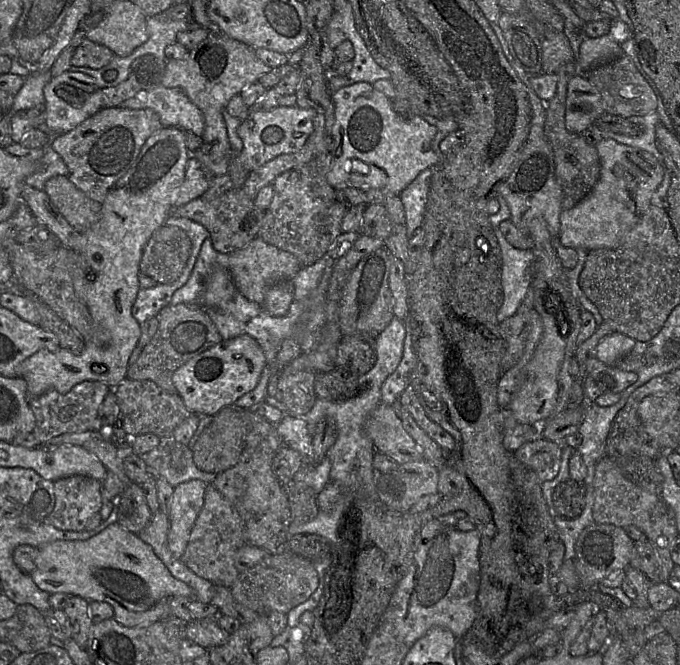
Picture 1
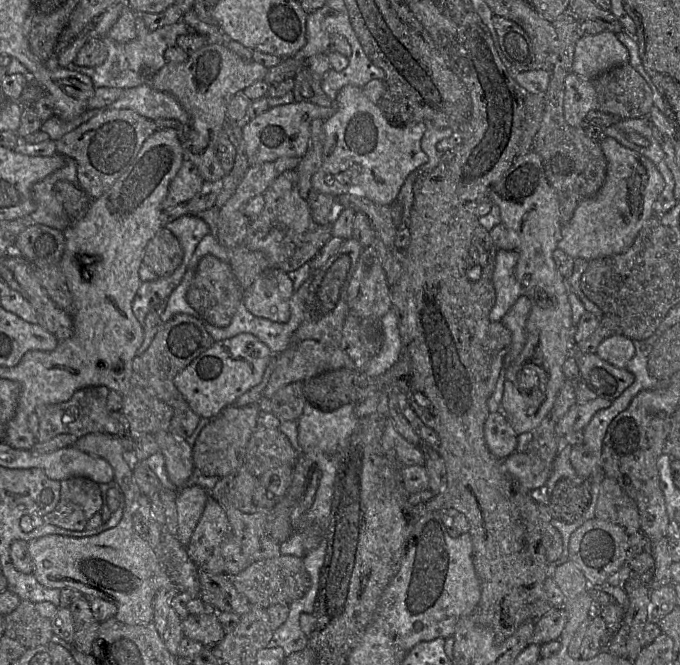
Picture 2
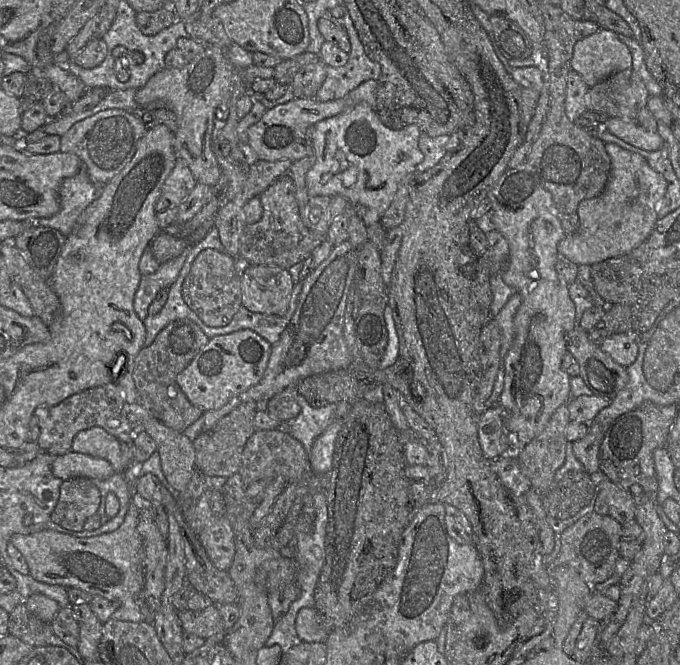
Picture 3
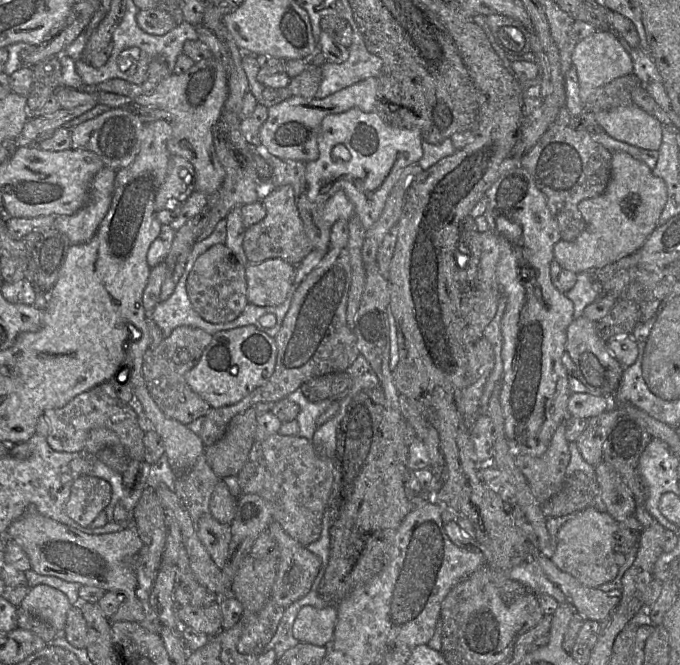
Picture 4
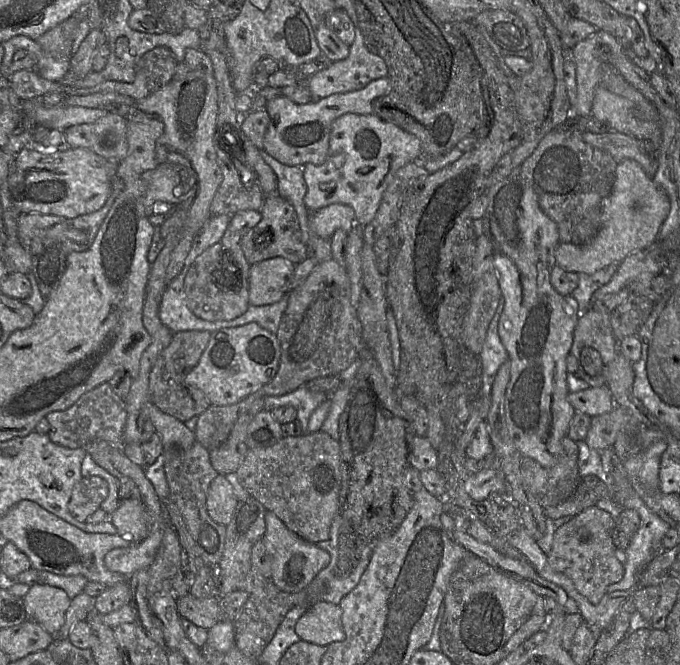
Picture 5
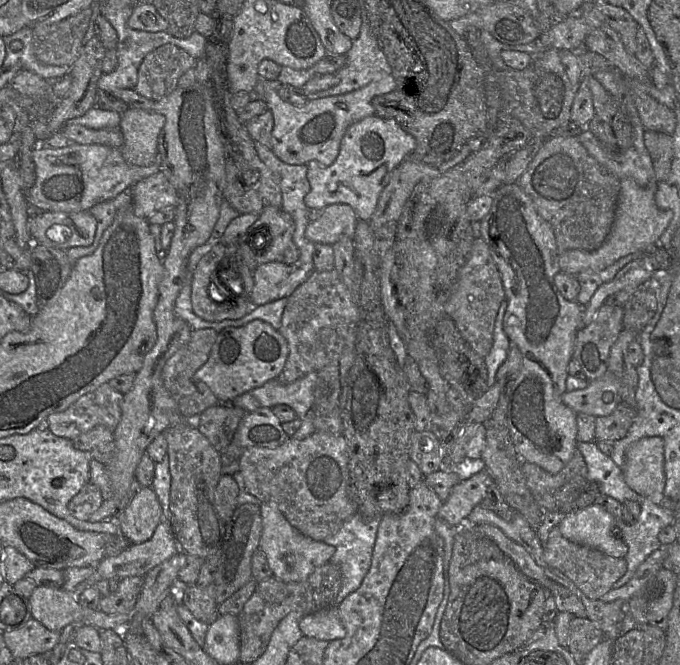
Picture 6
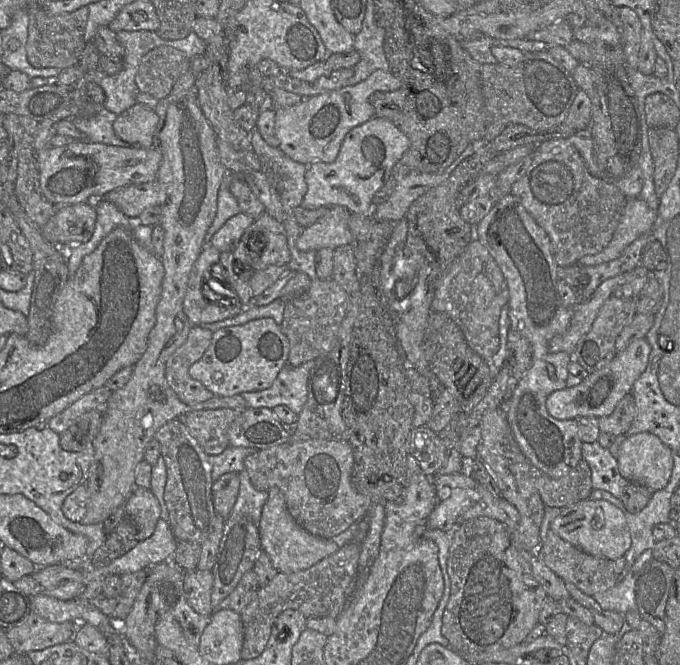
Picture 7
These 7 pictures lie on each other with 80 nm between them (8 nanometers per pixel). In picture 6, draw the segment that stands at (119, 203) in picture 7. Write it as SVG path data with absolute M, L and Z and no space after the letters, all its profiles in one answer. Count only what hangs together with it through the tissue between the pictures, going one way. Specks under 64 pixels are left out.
M161 170L134 184L131 196L134 214L145 219L155 211L178 204L176 189Z

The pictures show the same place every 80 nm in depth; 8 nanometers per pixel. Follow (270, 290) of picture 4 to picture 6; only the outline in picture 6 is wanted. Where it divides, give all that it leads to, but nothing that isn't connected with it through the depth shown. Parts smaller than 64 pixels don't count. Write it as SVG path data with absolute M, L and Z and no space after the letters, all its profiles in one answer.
M269 262L258 266L253 271L254 287L250 294L251 302L261 306L277 299L278 286L293 267L280 262Z

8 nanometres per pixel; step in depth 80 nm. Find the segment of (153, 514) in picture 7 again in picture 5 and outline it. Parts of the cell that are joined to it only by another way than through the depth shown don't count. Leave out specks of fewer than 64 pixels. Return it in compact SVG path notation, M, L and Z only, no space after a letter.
M137 497L121 500L117 509L109 516L118 534L134 542L140 542L149 534L145 511Z

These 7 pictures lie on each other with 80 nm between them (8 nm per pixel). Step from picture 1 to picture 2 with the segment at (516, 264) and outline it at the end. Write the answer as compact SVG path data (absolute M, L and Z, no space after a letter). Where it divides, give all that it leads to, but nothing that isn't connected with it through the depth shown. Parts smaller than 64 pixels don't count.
M497 250L493 272L496 301L490 311L490 321L501 322L516 300L524 295L524 288L516 279L515 267L519 259L517 250Z

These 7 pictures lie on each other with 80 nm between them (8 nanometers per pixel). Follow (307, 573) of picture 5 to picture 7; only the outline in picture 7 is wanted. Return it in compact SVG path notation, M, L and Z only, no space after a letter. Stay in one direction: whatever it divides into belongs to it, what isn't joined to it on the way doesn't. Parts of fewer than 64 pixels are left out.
M275 487L268 490L258 527L261 550L268 555L278 572L292 573L307 569L339 549L331 539L314 536L302 528L289 513L284 495Z

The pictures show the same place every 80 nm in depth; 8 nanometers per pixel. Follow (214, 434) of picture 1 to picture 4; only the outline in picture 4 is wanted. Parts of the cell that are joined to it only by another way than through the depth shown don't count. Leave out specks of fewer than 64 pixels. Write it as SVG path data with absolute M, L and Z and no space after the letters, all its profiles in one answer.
M250 407L230 420L221 439L204 446L206 462L219 478L237 476L243 467L255 440L256 419L255 408Z

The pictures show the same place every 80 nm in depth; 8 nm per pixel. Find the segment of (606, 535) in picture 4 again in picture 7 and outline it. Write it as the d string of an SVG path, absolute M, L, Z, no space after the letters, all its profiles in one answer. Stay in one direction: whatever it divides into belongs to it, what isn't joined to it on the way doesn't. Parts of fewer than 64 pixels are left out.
M552 530L548 531L545 540L541 542L536 550L536 555L560 579L574 584L588 596L594 596L613 587L625 566L625 559L623 557L609 560L589 555L562 539Z

